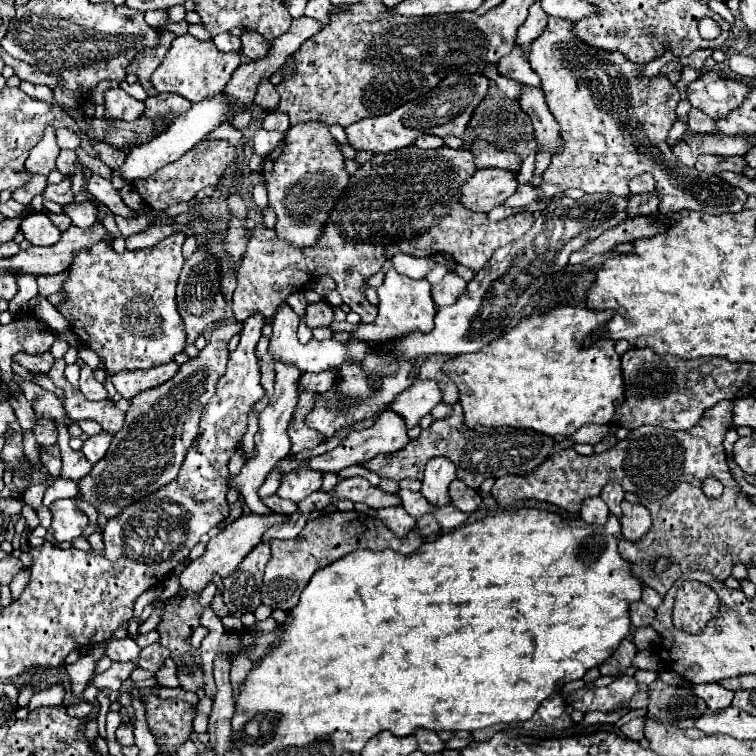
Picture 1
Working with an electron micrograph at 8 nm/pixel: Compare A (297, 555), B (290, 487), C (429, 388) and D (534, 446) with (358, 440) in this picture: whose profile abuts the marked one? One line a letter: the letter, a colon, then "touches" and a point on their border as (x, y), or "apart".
A: apart
B: touches (306, 467)
C: touches (399, 416)
D: touches (387, 454)

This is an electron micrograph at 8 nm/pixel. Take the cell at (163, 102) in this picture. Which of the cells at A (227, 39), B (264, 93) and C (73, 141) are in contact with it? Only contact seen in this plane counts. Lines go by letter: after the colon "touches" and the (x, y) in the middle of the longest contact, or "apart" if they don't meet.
A: apart
B: apart
C: apart

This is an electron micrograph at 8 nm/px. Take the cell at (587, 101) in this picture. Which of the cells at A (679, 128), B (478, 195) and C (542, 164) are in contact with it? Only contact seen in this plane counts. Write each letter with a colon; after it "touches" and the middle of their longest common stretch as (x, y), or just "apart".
A: touches (668, 133)
B: touches (511, 195)
C: touches (542, 175)

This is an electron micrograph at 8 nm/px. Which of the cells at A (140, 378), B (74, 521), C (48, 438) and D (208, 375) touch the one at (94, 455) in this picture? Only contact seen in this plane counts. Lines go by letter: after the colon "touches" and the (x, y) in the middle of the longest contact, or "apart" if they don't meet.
A: apart
B: apart
C: apart
D: touches (105, 453)

